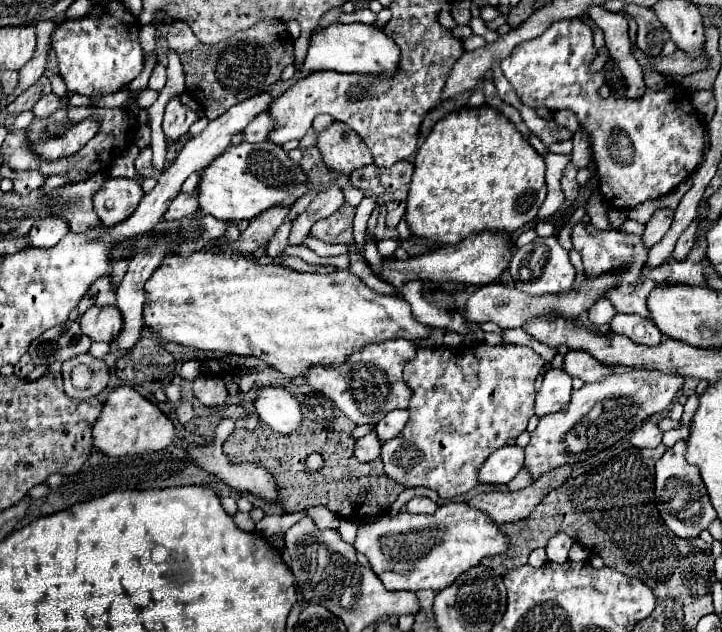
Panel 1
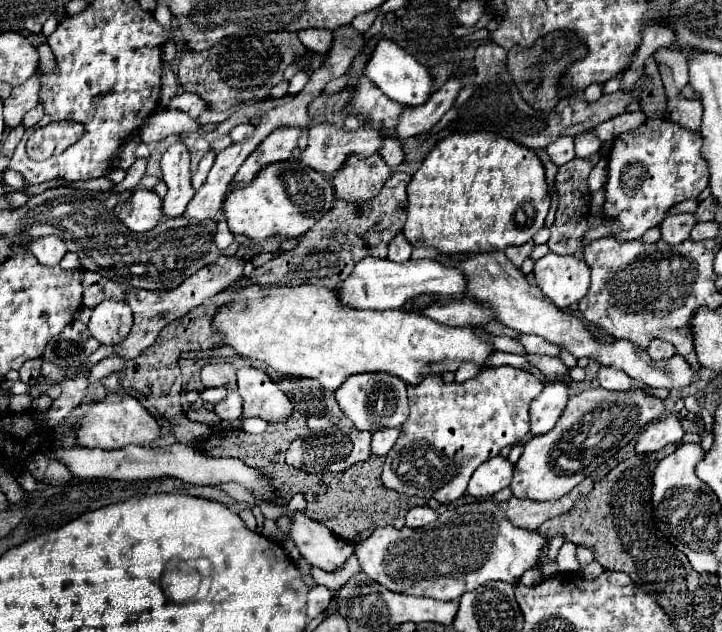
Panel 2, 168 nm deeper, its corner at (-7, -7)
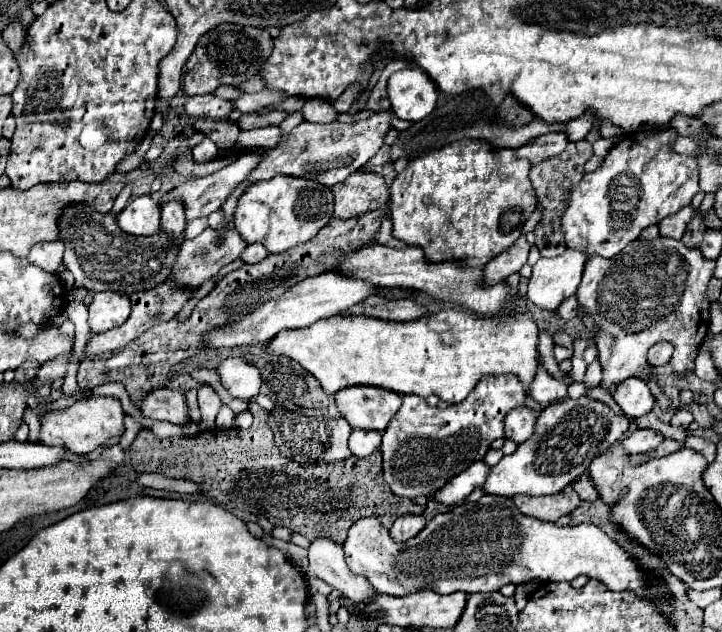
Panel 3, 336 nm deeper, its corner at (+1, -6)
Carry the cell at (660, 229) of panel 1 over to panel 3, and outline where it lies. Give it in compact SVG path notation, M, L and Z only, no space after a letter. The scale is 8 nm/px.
M683 207L681 211L677 211L675 215L659 221L659 235L661 237L673 237L673 239L681 239L685 233L687 223L691 221L691 217L695 215L693 207Z

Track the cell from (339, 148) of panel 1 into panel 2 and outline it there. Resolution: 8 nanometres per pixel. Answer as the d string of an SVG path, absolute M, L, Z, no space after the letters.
M371 156L367 160L347 160L347 168L337 172L333 178L335 194L345 202L367 202L373 200L383 184L391 178L391 168L381 156Z

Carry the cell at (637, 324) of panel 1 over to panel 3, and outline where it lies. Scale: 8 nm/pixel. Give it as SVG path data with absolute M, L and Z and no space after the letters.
M661 341L661 343L655 343L647 355L647 361L653 365L653 367L663 367L669 363L671 359L671 353L673 353L673 347L671 343L667 341Z

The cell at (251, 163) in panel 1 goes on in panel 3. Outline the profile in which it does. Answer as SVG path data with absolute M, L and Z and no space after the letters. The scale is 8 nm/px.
M275 175L267 181L251 183L237 201L233 225L247 243L263 243L269 253L285 253L311 241L333 215L333 193L311 179Z

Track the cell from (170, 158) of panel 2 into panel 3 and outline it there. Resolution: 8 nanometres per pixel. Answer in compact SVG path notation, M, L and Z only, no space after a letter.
M173 199L173 201L167 201L161 205L161 227L169 233L169 237L173 241L183 235L185 225L187 225L187 219L185 219L185 211L183 211L183 203Z

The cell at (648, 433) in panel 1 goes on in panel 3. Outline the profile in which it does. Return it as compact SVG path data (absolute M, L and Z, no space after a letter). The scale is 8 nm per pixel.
M637 429L637 431L629 433L623 439L621 445L629 455L635 455L635 453L653 451L661 441L663 441L663 435L659 431L655 431L655 429Z

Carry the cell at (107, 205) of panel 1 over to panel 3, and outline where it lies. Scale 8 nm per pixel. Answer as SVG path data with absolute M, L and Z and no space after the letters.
M149 195L133 197L117 215L119 227L131 235L153 235L159 231L159 219L159 205Z

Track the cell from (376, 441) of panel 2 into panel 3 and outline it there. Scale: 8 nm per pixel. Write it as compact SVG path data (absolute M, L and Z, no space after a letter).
M353 429L349 437L349 449L355 457L367 457L381 447L381 433L371 429Z

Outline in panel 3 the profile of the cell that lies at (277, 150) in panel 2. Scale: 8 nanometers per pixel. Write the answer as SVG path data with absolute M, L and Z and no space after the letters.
M243 151L237 159L233 159L227 167L223 167L221 171L213 173L213 175L207 175L207 177L199 177L199 179L191 179L179 187L175 187L173 191L169 191L163 201L169 201L169 199L175 199L179 197L183 203L185 203L185 213L187 213L187 219L197 219L197 217L207 217L211 215L213 211L221 209L221 205L227 201L227 197L231 195L231 191L235 191L235 187L239 187L247 175L251 175L251 171L257 167L259 159L263 159L263 155L259 155L259 151Z

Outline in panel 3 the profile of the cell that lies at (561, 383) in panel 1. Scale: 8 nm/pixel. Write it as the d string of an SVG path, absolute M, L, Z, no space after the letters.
M515 407L505 417L505 439L513 439L515 443L523 443L531 437L537 423L537 411L529 407Z

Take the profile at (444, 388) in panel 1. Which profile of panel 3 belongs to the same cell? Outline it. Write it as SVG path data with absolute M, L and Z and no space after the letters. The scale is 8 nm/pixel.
M485 375L463 403L445 409L427 405L423 397L405 395L395 419L391 419L387 431L383 431L383 479L399 497L435 495L447 481L485 457L491 443L503 437L505 415L523 405L527 397L529 393L515 375Z

